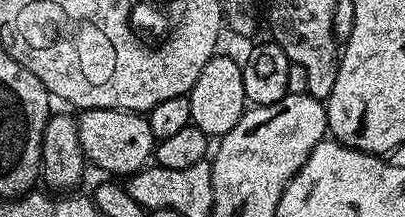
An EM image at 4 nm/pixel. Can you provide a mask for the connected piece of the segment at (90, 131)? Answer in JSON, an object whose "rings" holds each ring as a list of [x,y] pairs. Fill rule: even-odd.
{"rings":[[[86,110],[79,115],[81,146],[87,161],[105,170],[105,175],[131,176],[149,165],[157,139],[150,132],[150,124],[143,113],[135,110]]]}

